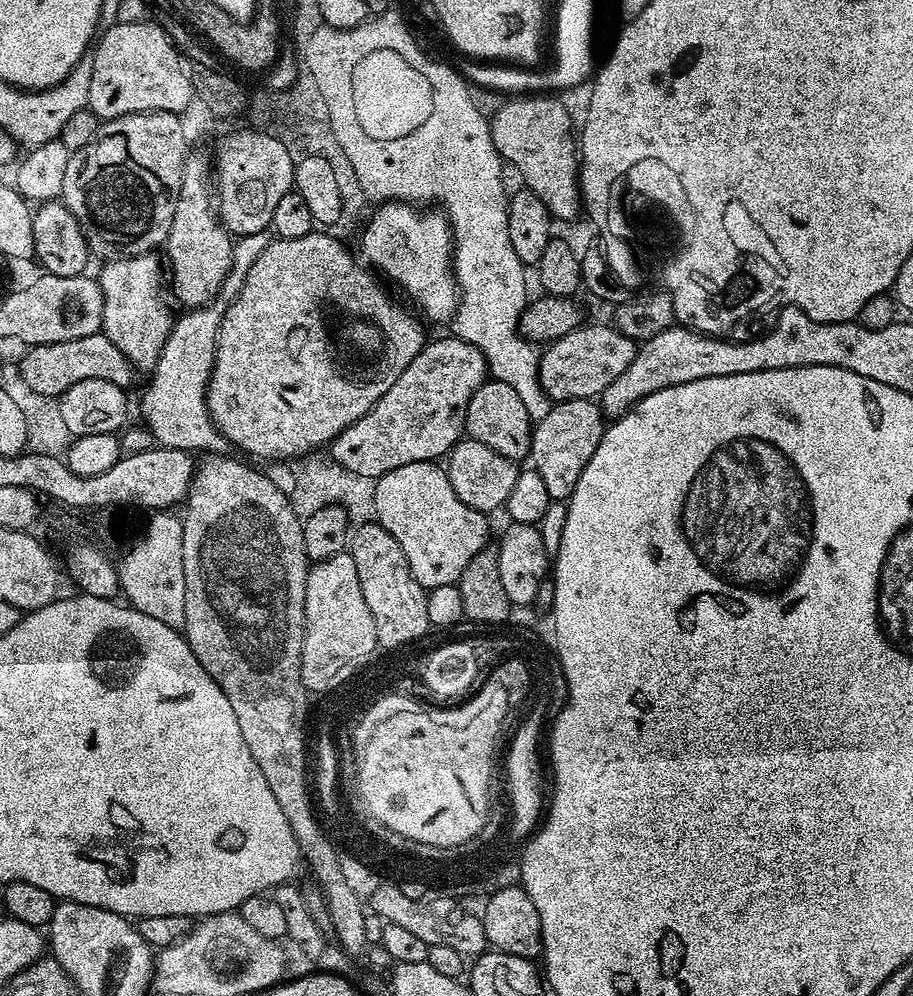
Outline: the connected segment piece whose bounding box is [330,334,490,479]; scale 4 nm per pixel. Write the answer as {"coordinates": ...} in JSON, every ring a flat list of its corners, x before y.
{"coordinates":[[451,334,445,336,445,340,425,343,414,362,402,370,398,382,372,409,332,439,332,463,377,479,409,462,436,462,447,457,465,435,464,419,474,390,489,379,490,373,488,360,478,346]]}

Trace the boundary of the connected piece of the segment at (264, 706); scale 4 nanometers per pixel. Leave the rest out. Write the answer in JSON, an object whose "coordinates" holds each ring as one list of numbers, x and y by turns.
{"coordinates":[[209,453,197,463,195,476,192,478,192,485,188,491,188,499,182,508,182,519,184,529,182,530,182,574,186,574,186,618,182,629,184,637,188,639,190,650,194,650,194,658,202,662,206,674,222,686,222,694,230,698,230,707,238,717,238,727,242,730,242,742,250,750,254,762,258,762,258,770,266,777,266,786,274,793,278,806,282,806,282,814,286,814,286,822,290,822,290,830,294,830,296,840,300,843,301,849,312,859,312,866,316,870,316,880,321,884,322,895,326,905,326,911,331,920,331,931,336,931,340,944,352,956,360,956,369,947,365,935,366,908,360,905,360,896,348,885,344,877,345,866,337,857,334,857,332,849,326,846,320,833,315,830,312,816,308,814,307,808,312,802,310,795,310,752,304,749,304,719,308,716,308,699,310,693,300,680,300,667,302,666,302,646,304,645,304,607,306,606,306,586,308,585,308,569,310,561,306,554,306,545,303,541,302,520,296,516,289,500,289,493,268,476,256,469,234,459,231,456,221,453]]}

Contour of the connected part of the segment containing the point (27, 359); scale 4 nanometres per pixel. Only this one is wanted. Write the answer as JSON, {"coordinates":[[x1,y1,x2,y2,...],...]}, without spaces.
{"coordinates":[[102,331,90,334,86,338,74,338,74,342,54,342,38,344,27,349,24,357,18,360,20,374,29,386,38,393,55,398,60,397,74,382,86,382,86,378,98,378,114,382,114,386,131,389,132,379,138,376,126,354,122,354]]}

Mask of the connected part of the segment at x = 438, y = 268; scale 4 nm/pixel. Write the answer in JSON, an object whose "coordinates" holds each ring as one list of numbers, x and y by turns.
{"coordinates":[[384,202,377,208,380,209,369,218,368,225,360,236,360,248,365,256,363,259,373,269,379,270,382,276,384,271,383,279,393,280,420,307,419,315,425,321,433,320,436,324,447,325,455,317,458,303,456,277,452,271,454,241,448,217,440,210,421,210,419,207,403,202]]}

